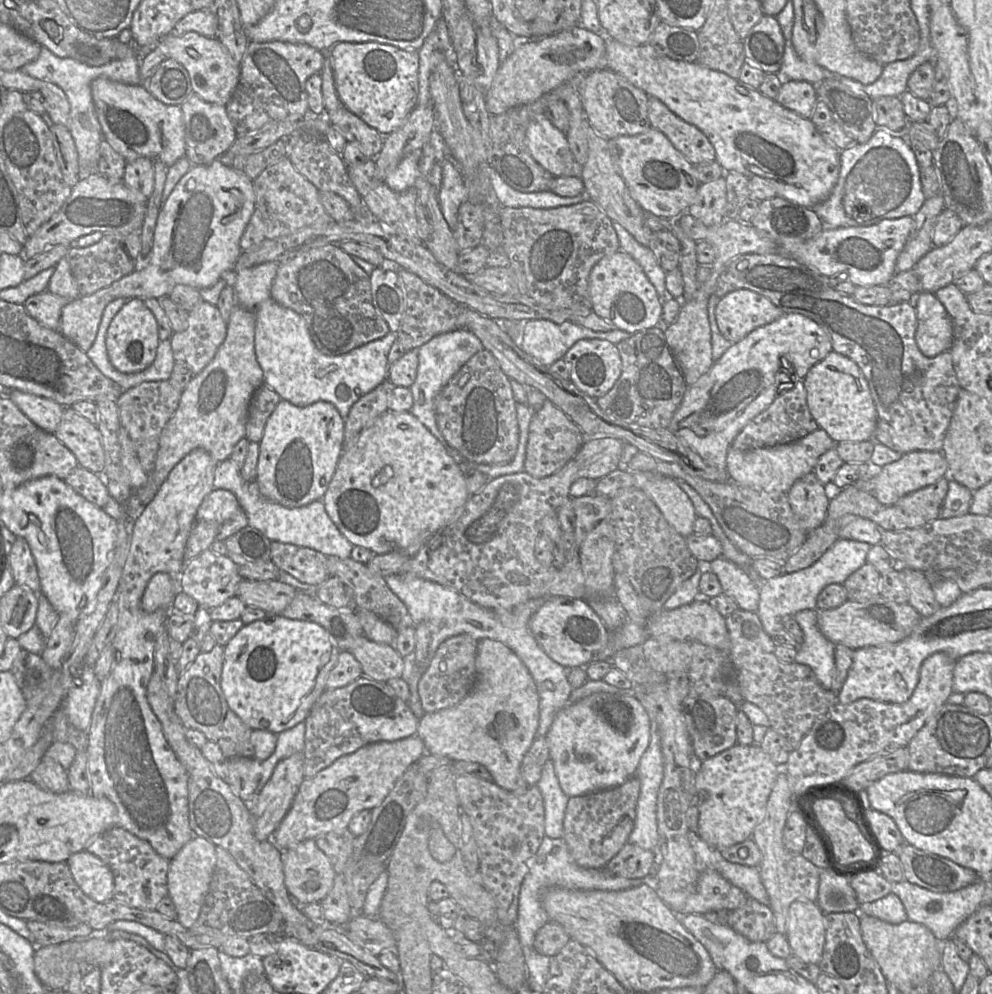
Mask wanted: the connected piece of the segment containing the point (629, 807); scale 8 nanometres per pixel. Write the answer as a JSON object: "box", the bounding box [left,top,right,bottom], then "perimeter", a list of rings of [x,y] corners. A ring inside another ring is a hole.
{"box":[563,775,640,868],"perimeter":[[[636,775],[620,786],[569,797],[563,819],[563,839],[574,861],[584,868],[604,868],[624,846],[633,829],[640,781]]]}

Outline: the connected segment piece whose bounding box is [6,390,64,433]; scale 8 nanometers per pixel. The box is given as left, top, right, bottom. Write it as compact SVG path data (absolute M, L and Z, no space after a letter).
M8 390L6 397L39 428L49 433L55 433L63 415L64 407L62 405L49 398L20 390Z

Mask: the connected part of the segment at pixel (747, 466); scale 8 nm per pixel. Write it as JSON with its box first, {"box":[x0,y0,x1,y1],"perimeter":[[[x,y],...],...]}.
{"box":[726,428,835,493],"perimeter":[[[818,428],[788,444],[748,451],[730,447],[726,458],[726,471],[729,480],[739,485],[762,489],[766,492],[788,493],[798,479],[814,471],[818,459],[834,446],[835,442],[827,432]]]}

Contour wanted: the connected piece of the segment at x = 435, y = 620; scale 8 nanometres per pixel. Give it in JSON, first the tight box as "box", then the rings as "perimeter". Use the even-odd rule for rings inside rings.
{"box":[383,573,573,737],"perimeter":[[[411,573],[392,574],[383,578],[390,590],[404,603],[415,625],[425,623],[431,632],[428,655],[423,663],[416,663],[413,652],[403,657],[405,666],[401,677],[407,682],[410,691],[407,702],[418,719],[425,714],[418,693],[421,676],[442,642],[453,636],[467,634],[477,641],[491,639],[502,642],[520,658],[531,674],[539,695],[540,717],[536,737],[546,736],[557,713],[568,704],[573,690],[567,679],[568,669],[572,668],[566,668],[552,660],[538,645],[528,627],[529,618],[548,597],[531,599],[509,609],[487,609],[472,602],[454,588],[419,578]]]}

